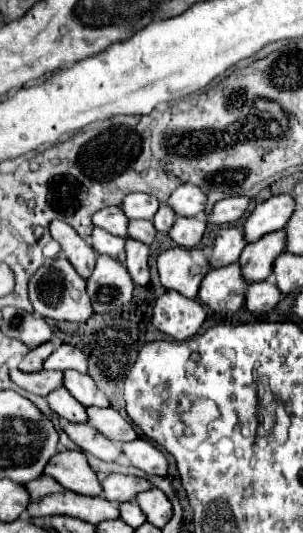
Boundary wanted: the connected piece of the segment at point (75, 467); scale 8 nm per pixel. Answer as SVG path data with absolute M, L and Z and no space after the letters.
M60 451L50 457L46 475L54 477L62 487L80 495L102 495L100 481L96 473L90 469L82 451Z

